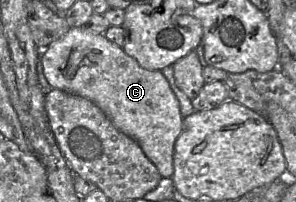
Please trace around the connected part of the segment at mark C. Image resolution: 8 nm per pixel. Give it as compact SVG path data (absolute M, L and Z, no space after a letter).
M82 26L70 27L62 37L41 51L40 62L47 81L54 89L76 94L93 102L119 131L138 143L161 177L172 176L174 143L182 130L183 117L179 102L161 71L141 67L122 47L109 41L104 34L91 32Z

